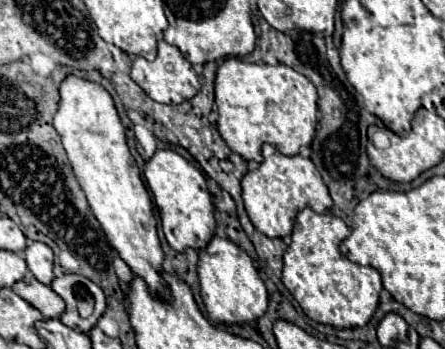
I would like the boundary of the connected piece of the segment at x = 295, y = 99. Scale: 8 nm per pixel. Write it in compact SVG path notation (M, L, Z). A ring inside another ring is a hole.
M227 57L217 69L215 105L219 113L217 129L223 141L247 161L263 161L263 143L277 147L283 155L297 155L315 137L317 89L305 75L283 63L245 63L237 57Z

